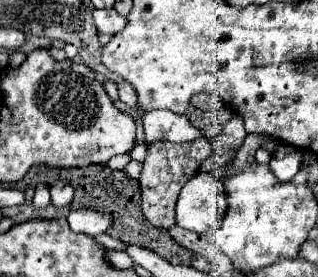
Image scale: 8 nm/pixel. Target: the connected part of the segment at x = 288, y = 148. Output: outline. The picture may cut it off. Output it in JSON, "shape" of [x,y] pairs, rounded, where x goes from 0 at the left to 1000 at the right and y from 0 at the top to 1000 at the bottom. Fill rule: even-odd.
{"shape":[[[877,523],[858,545],[858,574],[846,581],[852,617],[877,653],[909,653],[947,603],[947,538],[928,538],[921,523]]]}

